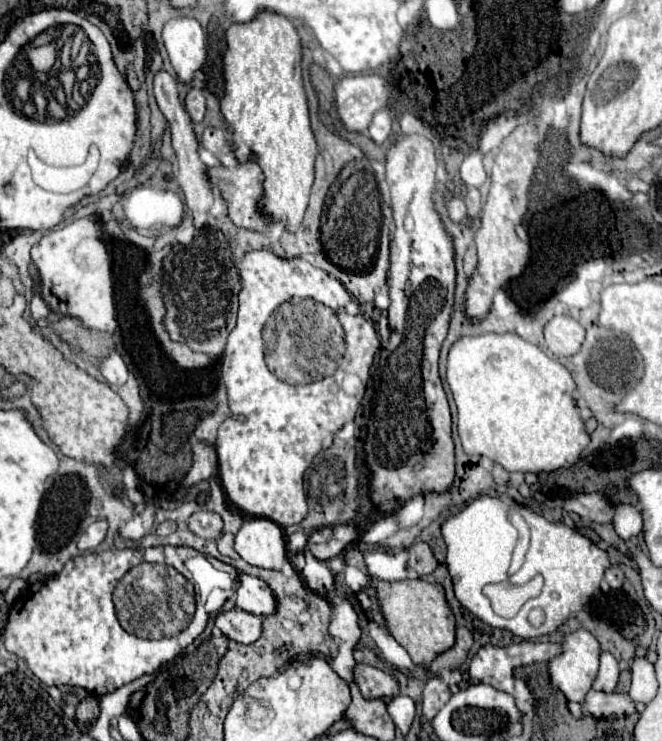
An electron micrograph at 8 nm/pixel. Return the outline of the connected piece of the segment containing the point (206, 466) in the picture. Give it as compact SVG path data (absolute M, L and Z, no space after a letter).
M197 441L192 451L192 466L185 476L185 486L197 484L201 480L209 480L209 477L217 472L217 455L213 446Z

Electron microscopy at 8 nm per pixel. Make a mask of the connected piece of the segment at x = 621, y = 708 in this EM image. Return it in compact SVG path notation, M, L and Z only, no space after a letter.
M591 690L585 698L585 712L595 718L607 718L607 716L631 716L635 714L635 702L631 702L629 694L623 692L595 692Z

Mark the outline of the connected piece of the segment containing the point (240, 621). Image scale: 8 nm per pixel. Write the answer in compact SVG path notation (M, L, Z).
M229 610L229 612L221 612L217 614L215 626L229 638L235 640L239 644L251 644L259 638L259 634L263 632L263 624L261 618L255 614L247 614L245 610Z

